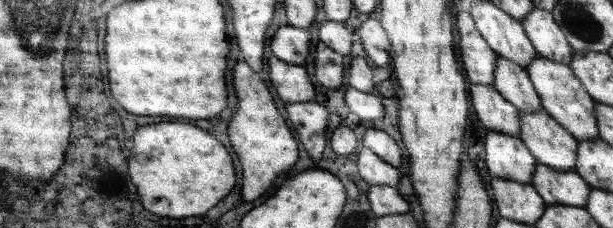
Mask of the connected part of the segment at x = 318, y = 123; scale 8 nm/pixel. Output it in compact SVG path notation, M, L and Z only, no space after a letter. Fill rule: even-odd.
M315 101L287 104L287 118L291 120L295 132L299 132L299 142L313 162L319 162L327 142L327 117L328 110Z

